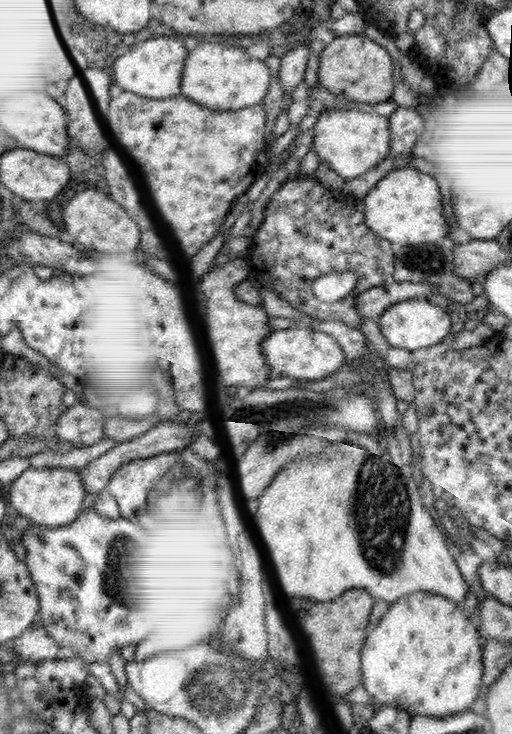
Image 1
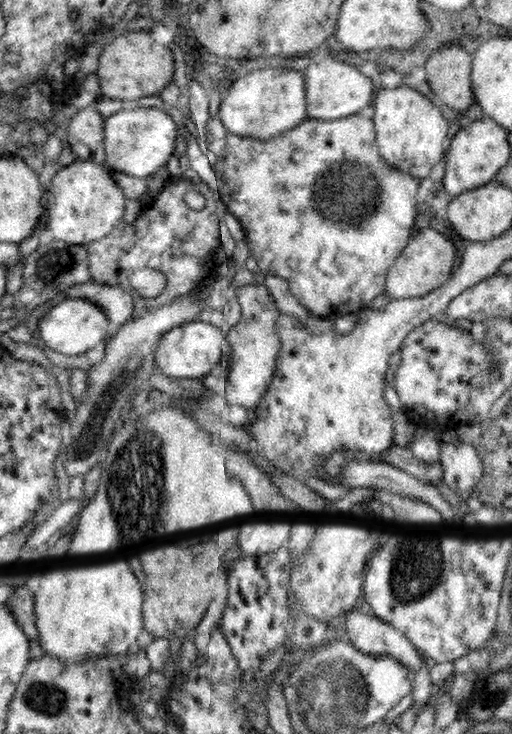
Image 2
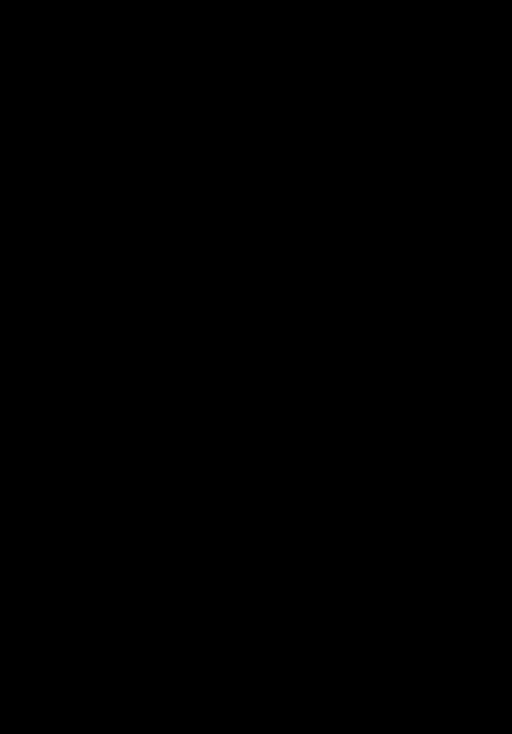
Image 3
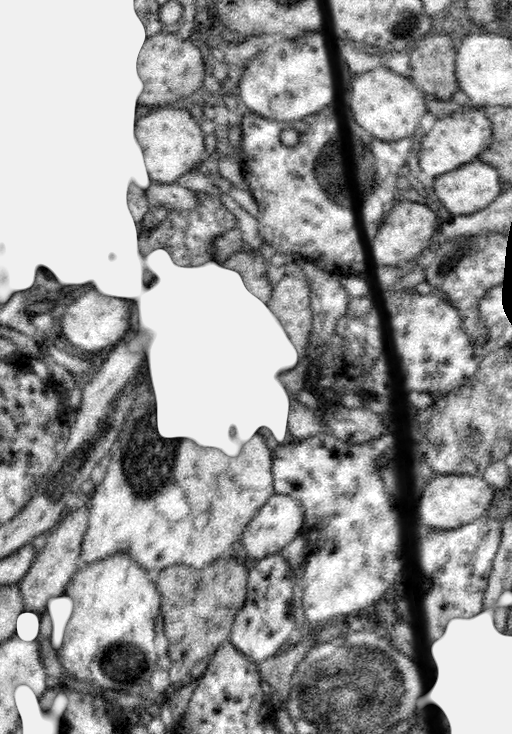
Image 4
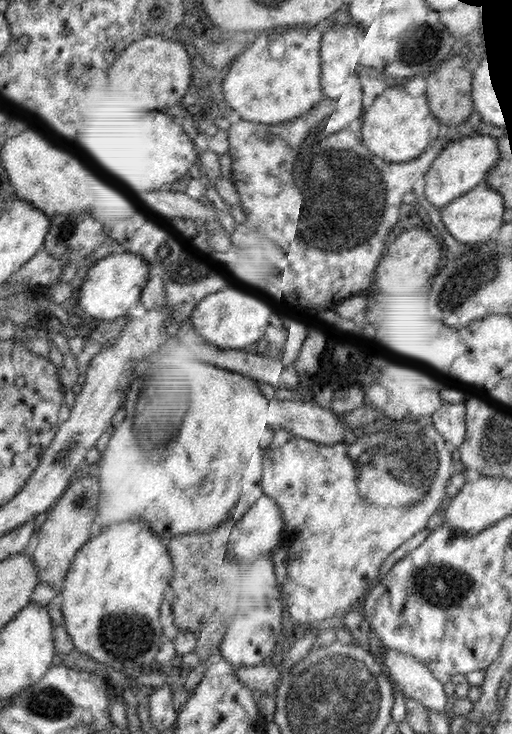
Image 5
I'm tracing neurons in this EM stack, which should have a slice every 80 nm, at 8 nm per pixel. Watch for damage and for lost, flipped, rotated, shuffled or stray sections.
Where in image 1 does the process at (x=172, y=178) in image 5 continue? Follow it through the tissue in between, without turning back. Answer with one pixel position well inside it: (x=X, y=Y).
(x=352, y=143)

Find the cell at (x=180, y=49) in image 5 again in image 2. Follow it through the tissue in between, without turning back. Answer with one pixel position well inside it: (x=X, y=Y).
(x=134, y=65)

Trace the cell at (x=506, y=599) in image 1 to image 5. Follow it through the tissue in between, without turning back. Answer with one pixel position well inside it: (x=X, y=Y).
(x=14, y=542)

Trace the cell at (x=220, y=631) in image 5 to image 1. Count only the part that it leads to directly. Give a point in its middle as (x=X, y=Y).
(x=324, y=640)

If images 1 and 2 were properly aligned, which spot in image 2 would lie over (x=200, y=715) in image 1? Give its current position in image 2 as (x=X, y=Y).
(x=345, y=722)

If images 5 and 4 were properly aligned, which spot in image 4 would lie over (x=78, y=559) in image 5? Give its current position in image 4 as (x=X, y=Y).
(x=75, y=582)

